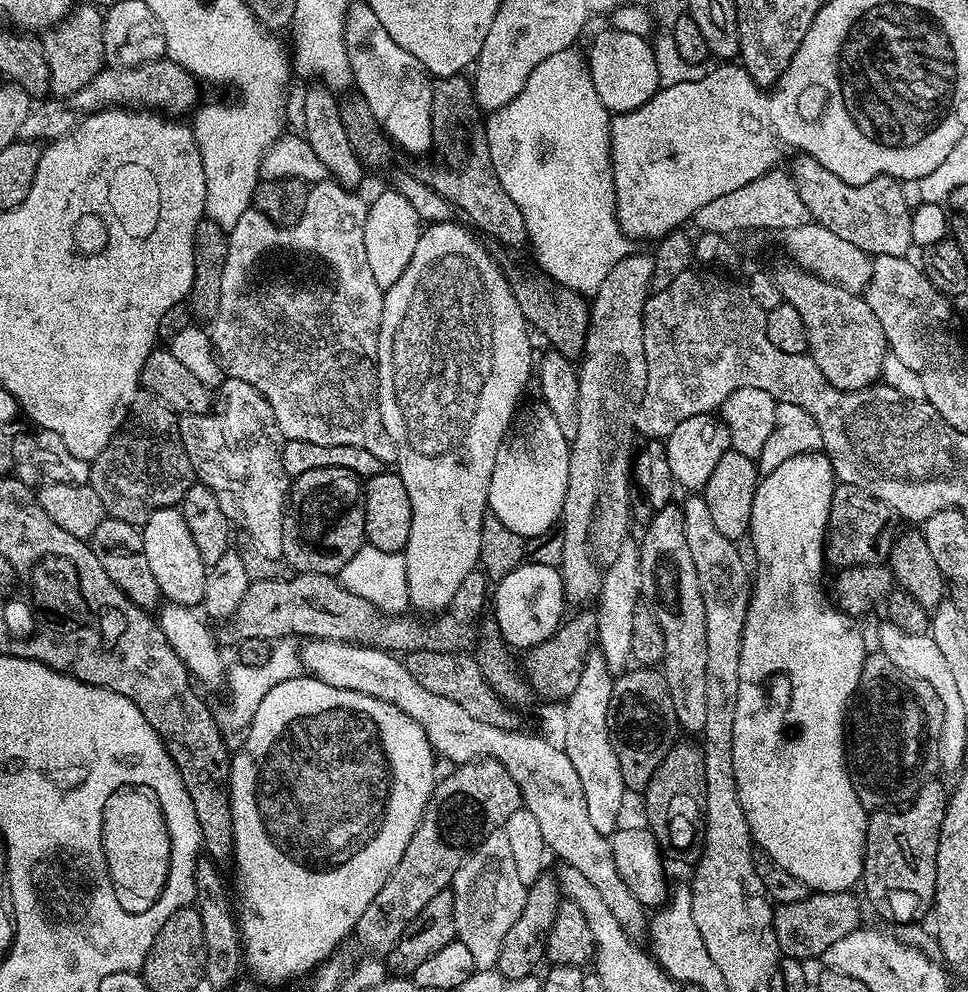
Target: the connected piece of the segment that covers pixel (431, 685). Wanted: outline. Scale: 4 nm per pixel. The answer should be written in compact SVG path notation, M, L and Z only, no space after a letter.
M418 650L407 653L403 657L406 670L414 674L421 686L431 690L434 694L442 694L442 698L450 698L450 702L458 702L466 714L478 718L478 722L486 722L490 726L512 728L513 709L504 701L499 700L490 690L486 678L482 678L482 670L478 670L475 655L463 652L439 652L438 650Z

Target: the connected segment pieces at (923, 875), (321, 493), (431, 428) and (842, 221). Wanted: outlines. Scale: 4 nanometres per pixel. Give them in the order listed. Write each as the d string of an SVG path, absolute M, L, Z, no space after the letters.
M933 778L931 780L927 780L926 783L922 786L922 790L918 793L918 795L913 798L913 800L910 801L910 803L905 807L903 810L876 810L871 813L868 817L868 829L866 830L866 838L864 839L864 874L862 877L862 889L864 888L863 895L866 897L868 895L868 900L870 903L873 904L874 907L876 907L876 912L878 915L881 916L884 920L893 920L896 924L912 924L915 922L915 920L920 920L929 915L930 909L932 907L932 899L934 898L934 894L936 893L936 859L938 858L938 842L940 841L940 831L942 830L942 822L944 821L944 815L946 814L946 810L948 809L948 797L950 795L949 789L946 787L943 788L942 785L939 784L939 779Z
M306 470L291 481L282 526L283 559L297 573L338 574L366 542L361 481L350 470Z
M456 223L428 224L421 231L418 246L414 246L414 258L410 258L410 266L406 266L402 278L398 278L398 282L394 282L394 286L390 286L385 291L376 355L376 393L380 395L382 426L386 426L386 434L394 438L396 447L394 468L399 473L403 485L406 486L412 511L409 541L406 542L402 551L406 562L408 603L420 614L436 614L447 609L451 605L454 593L458 591L458 586L462 586L462 578L466 578L466 574L477 571L482 546L482 518L488 512L488 491L490 490L490 474L494 474L494 458L498 458L498 446L504 441L506 433L514 423L518 405L521 403L519 402L520 395L523 394L528 379L531 381L534 376L532 340L528 337L530 325L514 298L509 277L507 275L504 277L500 273L500 268L492 261L491 254L467 232L469 229L463 223L460 223L461 225Z
M803 154L795 157L792 168L790 167L790 175L794 186L798 190L798 194L802 197L802 202L806 202L806 210L809 217L815 223L826 226L826 230L838 234L838 238L842 238L845 242L851 242L858 249L875 258L880 255L905 256L909 255L908 248L913 247L910 238L910 222L912 221L912 208L908 200L904 197L901 181L893 180L891 176L879 176L876 181L871 180L862 186L854 186L842 182L842 178L838 178L838 174L830 174L830 170L826 170L826 166L822 166L814 158Z

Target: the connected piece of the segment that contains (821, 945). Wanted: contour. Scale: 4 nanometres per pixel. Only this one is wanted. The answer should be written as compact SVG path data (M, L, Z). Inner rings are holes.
M855 891L812 892L802 902L775 905L772 925L776 928L776 946L781 957L801 962L815 961L834 942L846 938L861 927L860 900Z

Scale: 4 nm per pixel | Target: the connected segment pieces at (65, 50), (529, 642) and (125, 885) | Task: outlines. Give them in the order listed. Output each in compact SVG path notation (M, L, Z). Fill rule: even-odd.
M77 3L71 13L53 24L43 33L42 43L46 54L46 66L50 66L50 89L56 94L75 94L82 86L86 86L94 74L98 74L105 67L104 47L102 46L102 26L104 12L96 9L92 4Z
M527 562L520 564L513 572L498 581L490 604L492 608L496 607L494 618L508 645L527 650L533 648L535 644L546 642L546 638L554 635L556 629L560 627L564 616L562 614L563 588L559 568L538 566Z
M116 792L114 800L110 800L110 804L106 804L106 806L102 806L102 840L104 840L104 860L106 860L108 868L110 868L110 876L116 876L112 880L114 896L126 892L126 898L130 900L130 902L122 902L122 908L124 908L124 910L142 910L142 908L146 908L148 904L160 904L164 897L164 891L166 891L166 882L168 881L167 875L161 874L161 876L139 876L139 874L136 872L163 873L168 863L168 855L170 855L170 853L172 853L174 850L173 827L170 826L168 821L168 814L164 814L163 812L164 795L162 794L162 800L160 800L160 802L156 802L156 798L152 798L152 794L150 794L150 800L146 800L146 796L148 796L148 794L144 794L144 796L132 796L132 794L120 794L120 792Z

